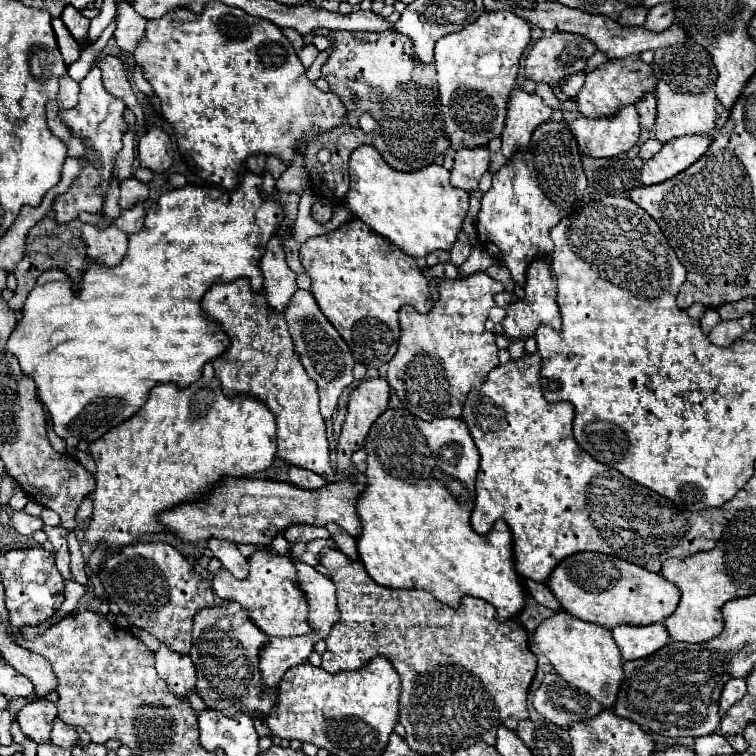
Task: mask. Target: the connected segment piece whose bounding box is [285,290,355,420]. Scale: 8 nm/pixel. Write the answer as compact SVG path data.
M297 290L285 308L285 318L289 322L289 332L295 342L295 352L301 358L301 364L305 366L307 374L317 382L319 396L321 396L321 416L325 420L331 420L337 400L341 392L353 382L353 356L349 352L349 346L339 336L339 332L333 328L333 324L325 318L321 308L317 306L313 294L309 290Z

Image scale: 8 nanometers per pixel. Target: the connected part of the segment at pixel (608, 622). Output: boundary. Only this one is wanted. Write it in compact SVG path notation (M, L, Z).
M577 552L567 556L551 572L547 586L565 612L603 628L613 628L617 624L647 626L663 622L675 612L681 598L677 586L667 582L661 574L599 552Z

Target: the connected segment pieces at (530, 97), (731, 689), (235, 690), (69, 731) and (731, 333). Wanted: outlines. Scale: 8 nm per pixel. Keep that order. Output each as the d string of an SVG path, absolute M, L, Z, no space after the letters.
M513 88L507 100L507 118L503 128L503 154L511 158L515 150L525 150L533 130L549 120L553 110L537 94L529 94L521 88Z
M731 678L731 682L725 684L723 694L721 694L721 700L719 700L719 702L721 702L721 708L723 708L723 710L731 708L735 702L739 702L739 700L745 696L745 692L747 692L745 680L741 680L741 678Z
M223 600L195 614L191 658L197 670L197 694L209 708L225 712L227 716L243 712L269 714L275 704L277 692L271 692L263 686L257 670L257 654L267 640L269 636L263 634L247 618L247 612L235 602Z
M59 718L53 722L53 730L51 730L51 742L55 746L61 746L61 748L71 748L75 742L79 740L77 732L73 726L69 724L63 724Z
M731 320L731 322L719 322L713 332L709 334L711 342L715 346L721 346L721 348L729 348L737 338L743 336L743 328L739 324L739 320Z

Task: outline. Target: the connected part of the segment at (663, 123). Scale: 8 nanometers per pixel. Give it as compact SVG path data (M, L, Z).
M675 44L669 48L655 50L653 74L657 78L657 118L655 118L655 138L665 144L677 136L711 136L715 132L717 120L717 98L715 98L715 78L717 70L711 56L699 44Z

